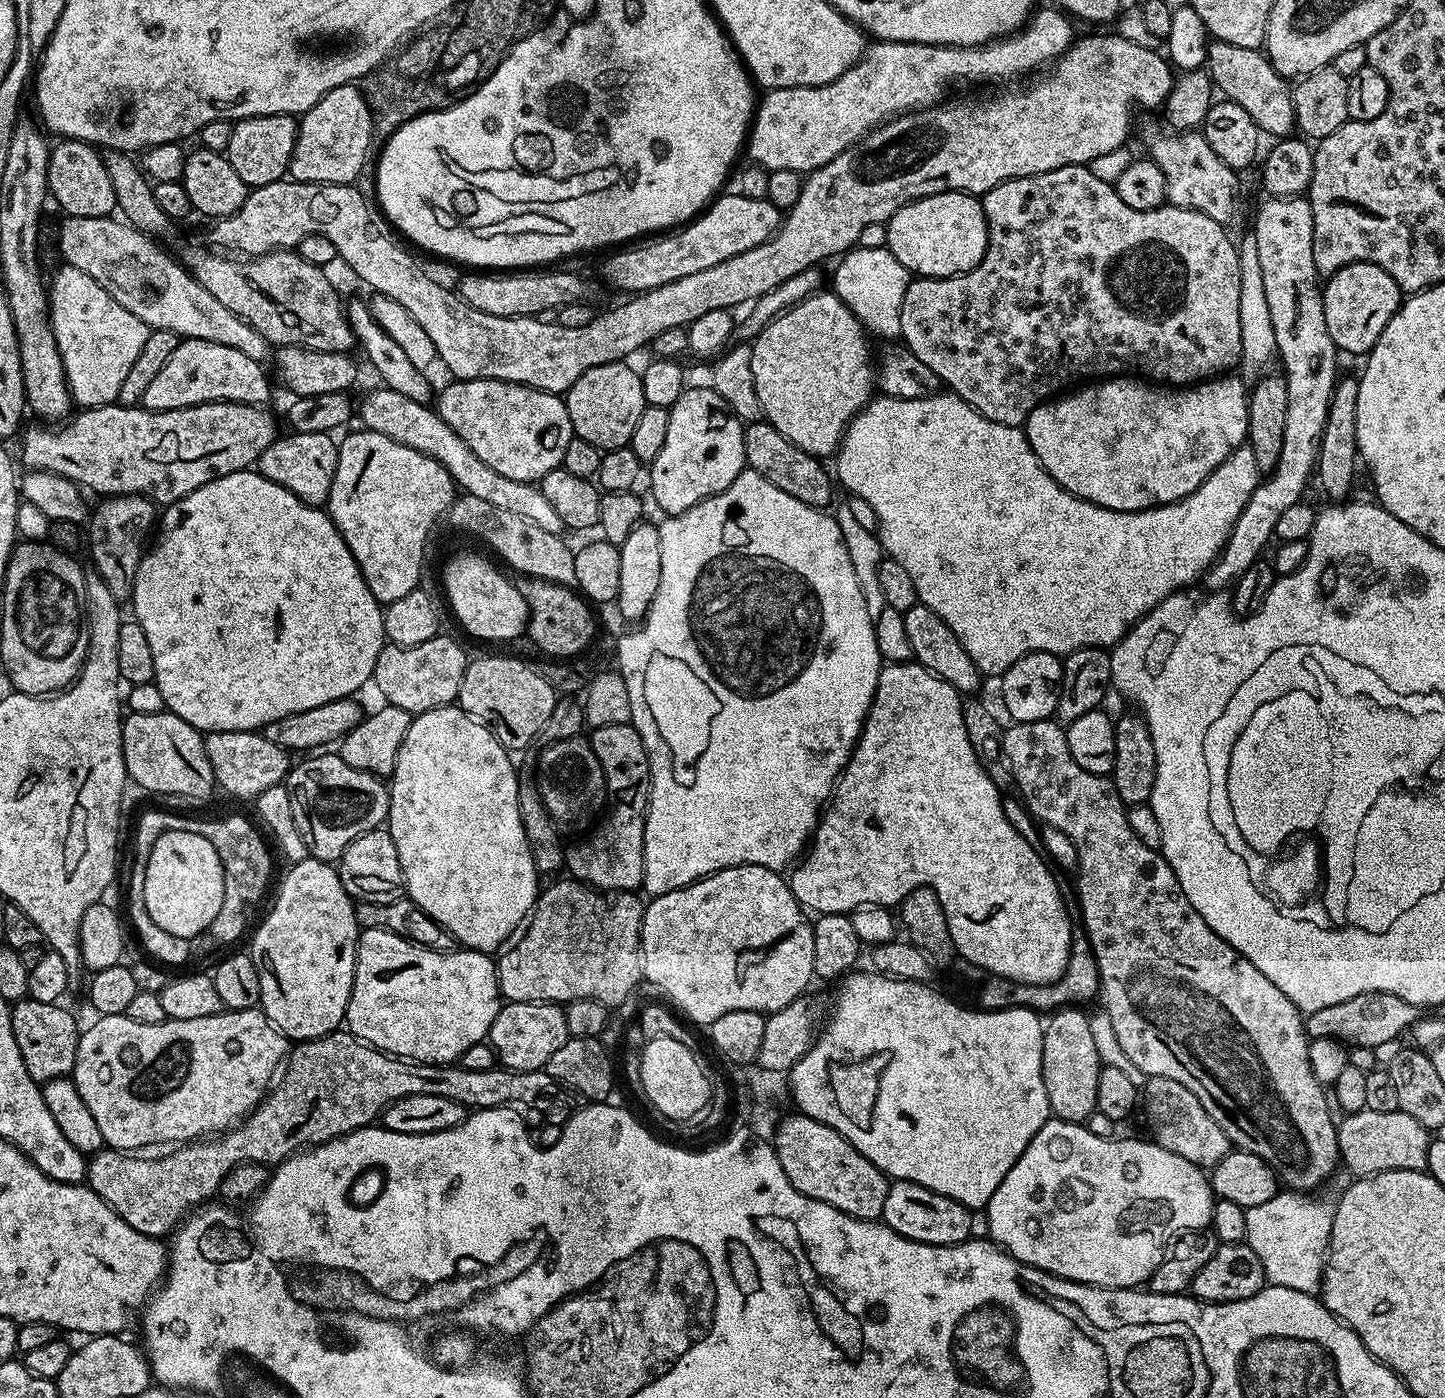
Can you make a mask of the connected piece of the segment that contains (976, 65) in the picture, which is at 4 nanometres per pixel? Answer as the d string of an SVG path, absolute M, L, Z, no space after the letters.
M1037 7L1035 11L1029 15L1025 25L1018 32L1012 33L1010 36L1002 36L999 40L989 40L987 44L979 45L975 48L954 48L950 44L919 44L918 42L876 42L865 47L864 55L860 57L859 62L852 68L848 68L834 82L823 84L822 86L806 86L805 88L774 88L767 93L768 96L764 101L759 101L758 107L754 112L754 119L750 125L750 135L746 140L746 156L748 156L753 165L759 165L768 172L777 172L778 170L794 170L801 174L813 172L816 168L826 166L826 162L833 160L838 154L842 154L842 150L846 150L850 145L857 144L862 137L868 135L874 128L879 128L881 124L898 116L903 116L906 112L915 112L921 108L930 108L933 104L941 103L945 99L944 96L948 92L951 84L980 84L983 80L1008 80L1004 82L1012 82L1015 76L1024 76L1027 72L1039 73L1043 64L1051 65L1053 61L1064 55L1074 43L1074 35L1072 36L1073 21L1069 19L1063 11L1057 10L1055 7L1049 8Z

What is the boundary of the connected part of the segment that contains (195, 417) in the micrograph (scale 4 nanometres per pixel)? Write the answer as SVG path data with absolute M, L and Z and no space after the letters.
M216 400L213 404L195 404L189 408L165 412L150 412L143 406L125 406L119 402L103 404L101 408L77 411L59 427L44 422L36 422L33 428L25 427L19 437L18 460L21 465L25 464L25 469L65 476L89 493L101 492L100 496L104 498L140 495L147 496L157 505L167 506L206 486L206 482L251 469L259 461L266 446L278 439L276 420L268 410L259 404L235 404L229 400Z

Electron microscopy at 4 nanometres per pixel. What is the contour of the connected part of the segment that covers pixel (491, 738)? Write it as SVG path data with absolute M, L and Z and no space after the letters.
M459 706L435 708L429 712L419 713L413 719L410 730L406 730L406 738L398 750L398 762L390 777L386 827L390 838L394 838L396 843L407 899L413 900L427 916L434 918L434 922L438 922L445 932L452 935L457 945L474 952L495 953L495 948L516 927L519 929L529 919L532 909L536 906L538 895L538 887L536 888L538 873L534 866L534 858L530 858L530 846L526 846L526 834L522 830L522 818L518 814L521 781L516 780L516 768L508 756L511 756L509 749L501 744L500 739L485 724L480 724L473 716L466 715Z

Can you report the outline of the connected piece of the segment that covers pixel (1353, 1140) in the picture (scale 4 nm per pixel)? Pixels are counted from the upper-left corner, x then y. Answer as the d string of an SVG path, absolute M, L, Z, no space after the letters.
M1364 1108L1360 1112L1347 1113L1337 1127L1336 1137L1343 1167L1348 1167L1356 1178L1390 1170L1422 1172L1428 1167L1429 1129L1402 1111L1382 1114L1378 1110Z

